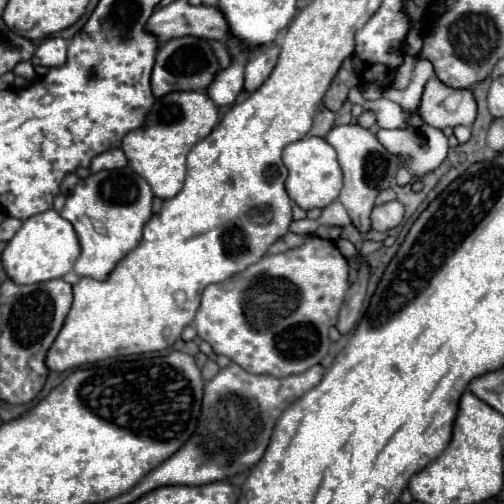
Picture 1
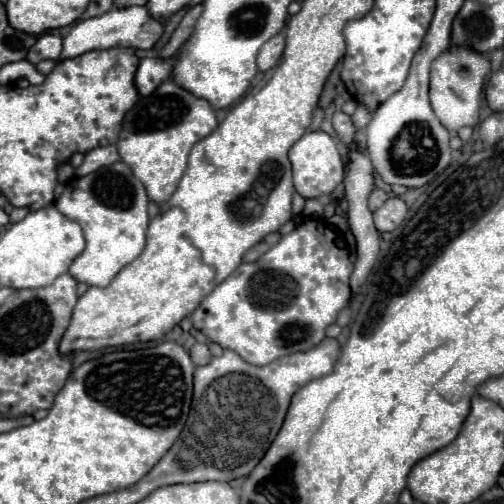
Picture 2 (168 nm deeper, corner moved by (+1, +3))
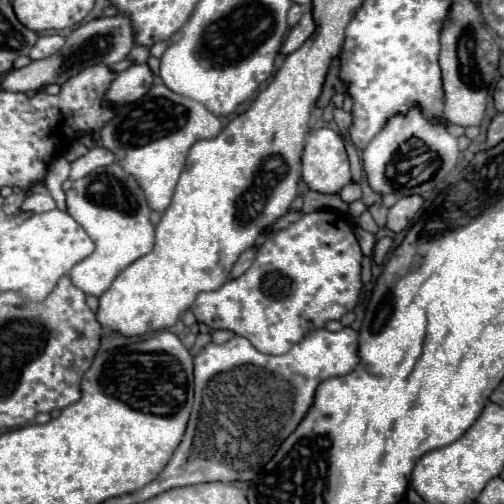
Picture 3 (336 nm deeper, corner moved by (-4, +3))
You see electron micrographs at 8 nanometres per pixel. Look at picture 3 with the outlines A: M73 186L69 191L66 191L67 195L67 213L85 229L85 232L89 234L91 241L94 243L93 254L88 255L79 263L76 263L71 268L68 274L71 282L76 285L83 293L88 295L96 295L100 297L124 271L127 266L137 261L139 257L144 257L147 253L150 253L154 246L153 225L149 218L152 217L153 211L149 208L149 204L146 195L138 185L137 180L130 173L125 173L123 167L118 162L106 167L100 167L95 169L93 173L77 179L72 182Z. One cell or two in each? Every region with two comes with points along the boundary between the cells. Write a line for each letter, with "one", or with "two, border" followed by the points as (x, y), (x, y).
A: one

